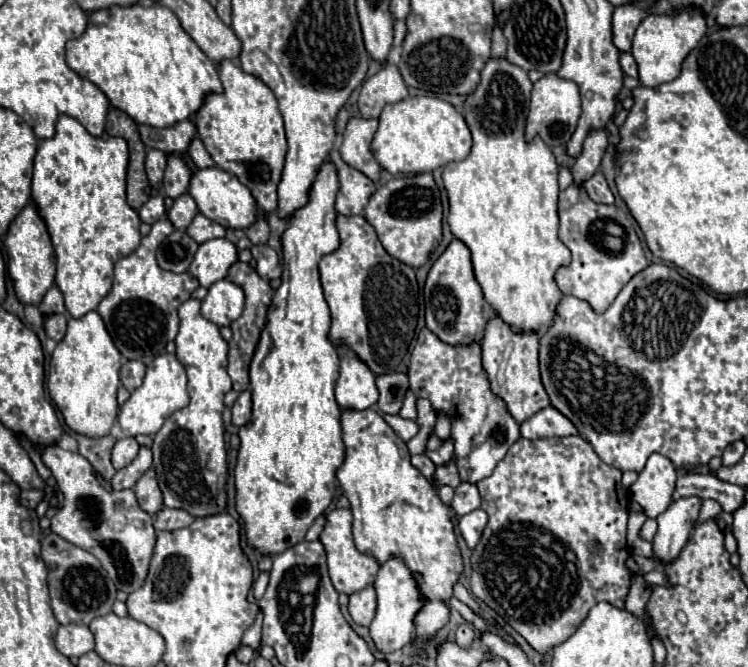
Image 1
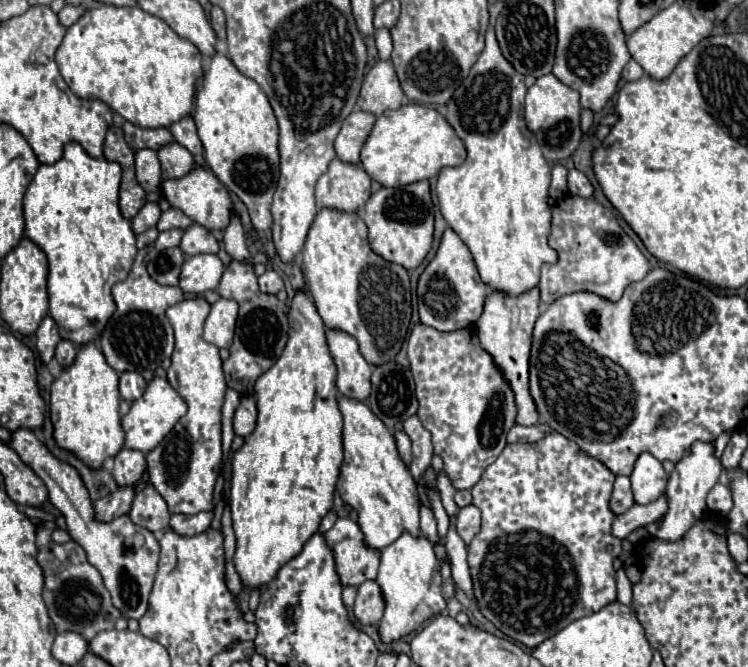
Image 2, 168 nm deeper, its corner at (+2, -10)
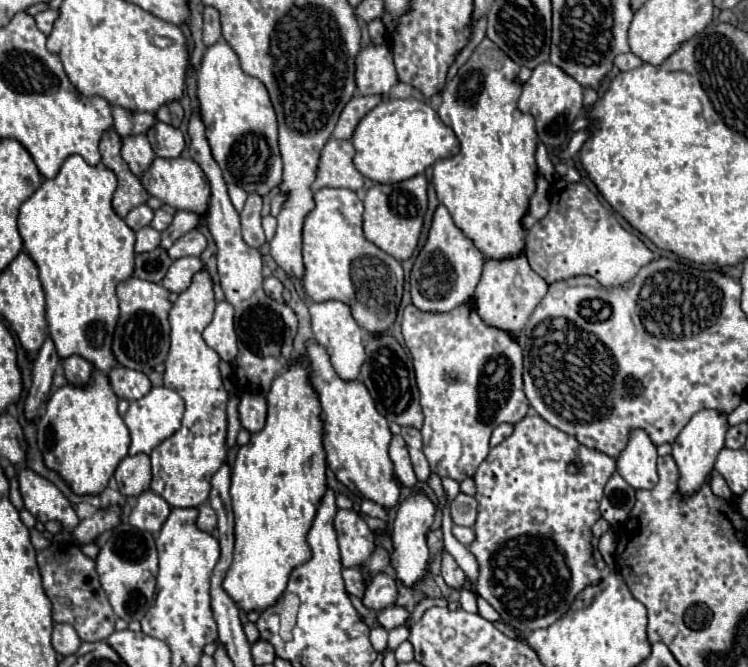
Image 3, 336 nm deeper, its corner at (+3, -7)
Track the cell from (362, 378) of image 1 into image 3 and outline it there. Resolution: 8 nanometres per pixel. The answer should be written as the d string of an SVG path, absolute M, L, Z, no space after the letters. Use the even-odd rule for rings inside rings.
M326 300L326 302L312 302L310 304L312 314L312 332L314 340L318 344L324 344L328 348L328 354L332 358L332 366L344 380L354 380L360 374L360 364L364 364L364 330L356 324L352 318L350 306L340 300Z

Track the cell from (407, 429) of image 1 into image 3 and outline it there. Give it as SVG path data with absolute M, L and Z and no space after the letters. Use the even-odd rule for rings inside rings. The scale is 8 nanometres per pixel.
M392 436L388 452L390 452L390 460L394 464L394 472L396 472L398 480L404 486L414 488L416 486L416 476L414 476L412 462L410 462L410 456L408 456L408 448L406 448L402 436Z

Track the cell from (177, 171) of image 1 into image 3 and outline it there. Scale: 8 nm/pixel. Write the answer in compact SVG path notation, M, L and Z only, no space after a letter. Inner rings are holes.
M156 120L156 124L148 130L148 140L156 156L162 156L162 158L176 158L186 146L182 132L160 120Z

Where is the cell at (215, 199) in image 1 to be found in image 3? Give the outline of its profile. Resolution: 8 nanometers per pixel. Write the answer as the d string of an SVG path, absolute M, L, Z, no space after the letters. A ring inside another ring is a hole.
M156 156L152 160L152 164L140 176L140 182L150 196L160 198L164 204L168 204L176 210L190 210L196 214L204 214L208 208L210 188L208 188L208 182L204 180L204 172L200 172L200 166L188 158L182 158L182 156L160 158L160 156Z

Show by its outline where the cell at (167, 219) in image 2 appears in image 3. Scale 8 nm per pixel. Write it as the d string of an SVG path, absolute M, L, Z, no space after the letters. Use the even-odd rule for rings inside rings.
M162 206L162 208L158 208L156 212L154 212L154 220L152 220L152 228L156 228L158 232L162 232L162 230L166 230L168 226L170 226L170 222L172 222L172 218L174 218L174 208L172 206Z

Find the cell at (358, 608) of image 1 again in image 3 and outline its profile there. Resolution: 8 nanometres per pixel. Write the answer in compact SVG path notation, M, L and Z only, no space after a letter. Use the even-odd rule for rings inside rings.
M376 574L370 584L366 586L366 594L364 594L364 606L372 608L372 610L382 610L388 608L390 604L394 604L398 598L398 584L390 574Z

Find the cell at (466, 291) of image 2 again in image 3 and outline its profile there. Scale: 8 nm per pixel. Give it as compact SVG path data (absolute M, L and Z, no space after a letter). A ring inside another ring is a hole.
M440 204L434 212L426 244L418 252L418 258L410 272L412 302L416 304L416 308L424 312L448 312L456 308L456 304L462 304L464 300L472 300L474 288L480 280L482 264L484 264L482 252L454 224L446 206Z

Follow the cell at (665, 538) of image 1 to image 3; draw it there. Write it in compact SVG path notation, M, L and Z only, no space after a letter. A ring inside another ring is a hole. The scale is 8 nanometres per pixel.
M700 410L690 418L690 422L682 428L678 438L672 442L672 456L680 468L678 488L682 494L694 494L704 484L704 480L712 474L716 456L724 448L724 436L728 428L730 428L728 418L720 410Z

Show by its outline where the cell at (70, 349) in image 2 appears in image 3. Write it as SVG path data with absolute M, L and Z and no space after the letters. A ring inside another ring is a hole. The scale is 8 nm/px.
M70 356L66 360L62 360L64 366L64 374L68 378L70 384L74 386L88 386L92 382L92 364L80 356Z

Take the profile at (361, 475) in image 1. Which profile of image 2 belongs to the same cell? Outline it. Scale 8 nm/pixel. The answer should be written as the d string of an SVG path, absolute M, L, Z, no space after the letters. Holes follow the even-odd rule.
M339 397L339 409L343 413L343 449L345 449L345 459L343 459L341 475L339 475L339 481L337 481L337 491L343 497L343 501L359 513L357 523L361 527L361 533L365 535L365 545L369 549L381 551L383 547L387 547L393 541L397 541L397 537L401 537L403 533L419 537L421 535L421 527L419 527L421 501L419 501L417 483L415 483L409 467L399 457L393 435L369 411L369 407L365 403L357 403L357 399Z

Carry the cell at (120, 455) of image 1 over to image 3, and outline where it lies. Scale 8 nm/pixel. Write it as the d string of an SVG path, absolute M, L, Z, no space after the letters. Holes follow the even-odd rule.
M136 454L136 456L126 456L114 474L120 494L124 496L140 496L150 488L152 472L150 472L150 458L146 454Z

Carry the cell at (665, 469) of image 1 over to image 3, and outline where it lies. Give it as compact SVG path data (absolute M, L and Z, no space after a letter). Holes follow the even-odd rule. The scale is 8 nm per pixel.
M630 430L630 438L626 448L616 458L616 466L620 476L632 486L632 488L652 488L658 480L656 474L656 446L652 444L650 436L642 430Z

